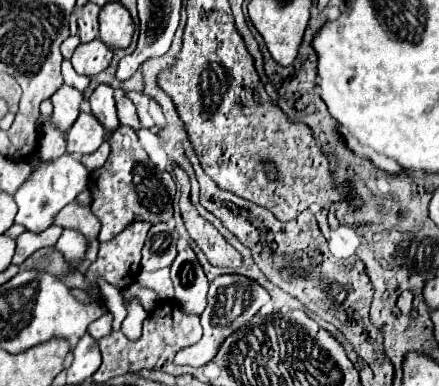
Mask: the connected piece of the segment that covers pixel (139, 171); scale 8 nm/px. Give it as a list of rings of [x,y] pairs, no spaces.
[[[120,126],[110,136],[110,156],[100,170],[93,171],[89,179],[92,192],[91,209],[101,222],[97,237],[99,242],[108,242],[128,226],[128,222],[168,222],[172,218],[172,202],[176,194],[176,184],[168,172],[160,172],[148,158],[146,150],[140,146],[136,132],[128,126]]]

